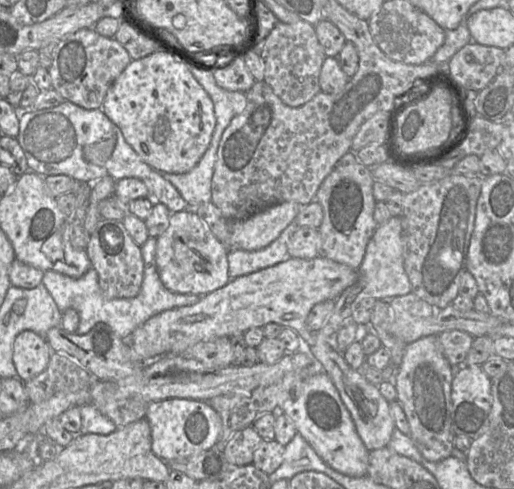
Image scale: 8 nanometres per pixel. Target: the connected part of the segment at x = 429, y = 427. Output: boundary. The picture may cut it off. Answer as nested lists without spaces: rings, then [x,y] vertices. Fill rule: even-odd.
[[[438,335],[420,338],[405,347],[402,363],[393,379],[397,400],[402,405],[410,426],[413,443],[421,455],[431,462],[451,456],[455,434],[452,431],[452,380],[455,367],[442,352]]]

